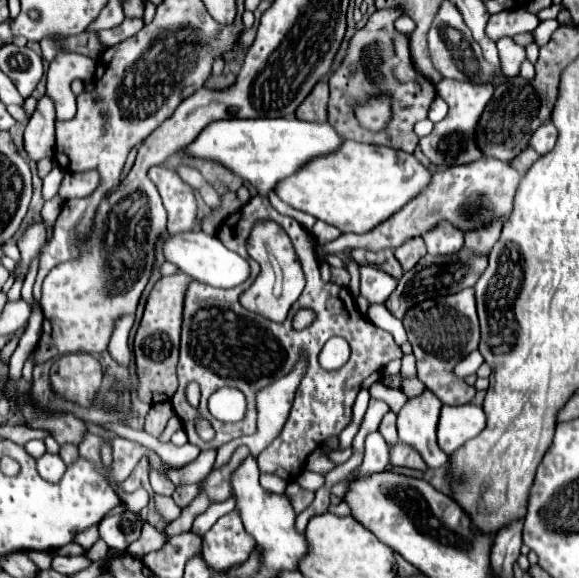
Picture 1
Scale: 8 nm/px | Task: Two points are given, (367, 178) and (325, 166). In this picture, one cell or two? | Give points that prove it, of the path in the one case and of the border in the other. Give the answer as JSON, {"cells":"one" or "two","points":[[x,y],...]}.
{"cells":"one","points":[[328,171]]}

